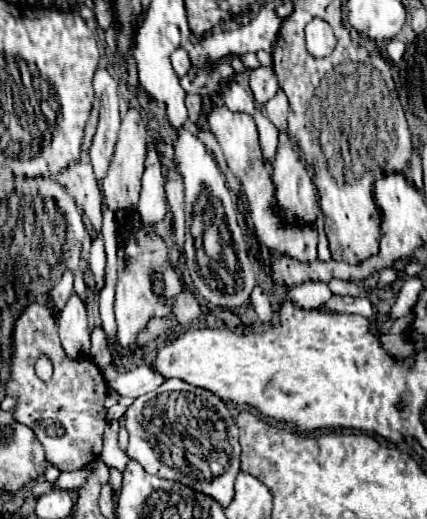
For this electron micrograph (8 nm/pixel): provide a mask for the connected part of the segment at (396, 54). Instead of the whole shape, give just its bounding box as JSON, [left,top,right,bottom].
[386,39,406,63]

